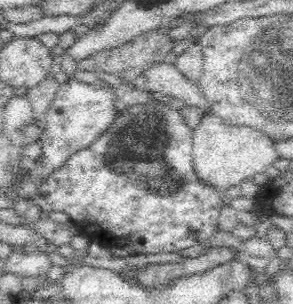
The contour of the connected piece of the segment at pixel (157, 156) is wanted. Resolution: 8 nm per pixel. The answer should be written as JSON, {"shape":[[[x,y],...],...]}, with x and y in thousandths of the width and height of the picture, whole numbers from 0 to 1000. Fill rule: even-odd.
{"shape":[[[532,332],[491,345],[464,349],[457,359],[427,365],[410,375],[382,405],[382,414],[355,431],[300,487],[259,500],[232,526],[218,546],[191,556],[167,572],[167,582],[130,602],[130,625],[116,641],[116,668],[137,678],[143,694],[177,697],[201,694],[239,711],[239,724],[256,737],[270,770],[300,780],[314,799],[334,799],[348,813],[372,819],[375,813],[444,813],[471,836],[536,836],[614,829],[662,806],[693,806],[710,783],[720,783],[751,763],[737,740],[744,730],[744,688],[765,674],[758,655],[758,628],[744,628],[724,615],[703,615],[679,592],[659,563],[652,530],[652,480],[659,457],[659,428],[614,385],[614,368],[580,349]]]}

